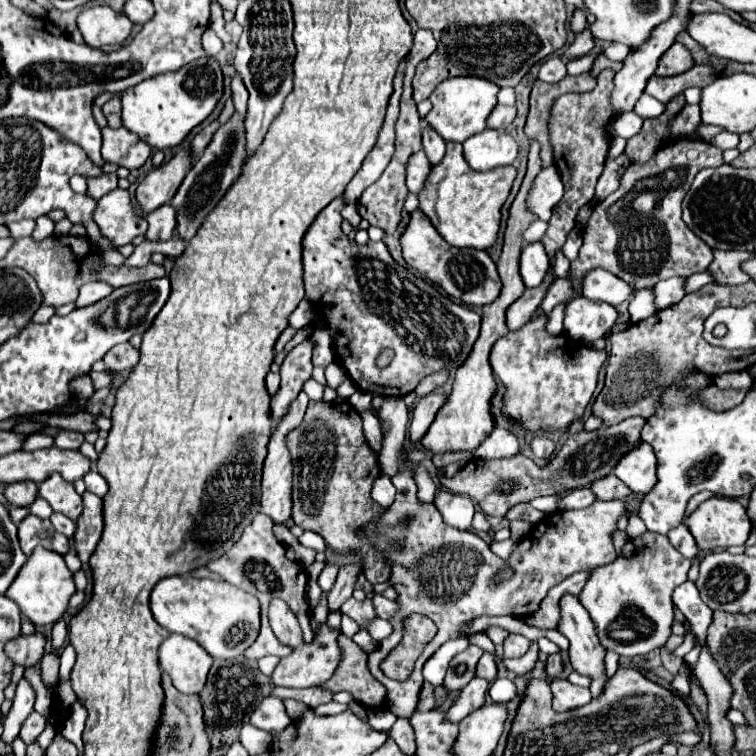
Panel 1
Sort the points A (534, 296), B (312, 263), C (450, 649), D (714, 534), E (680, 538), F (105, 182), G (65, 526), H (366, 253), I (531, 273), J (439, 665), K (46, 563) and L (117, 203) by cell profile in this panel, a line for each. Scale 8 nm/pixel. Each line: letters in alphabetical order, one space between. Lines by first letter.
A
B H
C J
D
E
F
G
I
K
L

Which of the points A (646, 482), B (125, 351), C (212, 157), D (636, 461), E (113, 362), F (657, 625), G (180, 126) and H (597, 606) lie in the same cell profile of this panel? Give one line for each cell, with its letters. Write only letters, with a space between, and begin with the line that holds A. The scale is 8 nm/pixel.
A D
B E
C
F H
G

